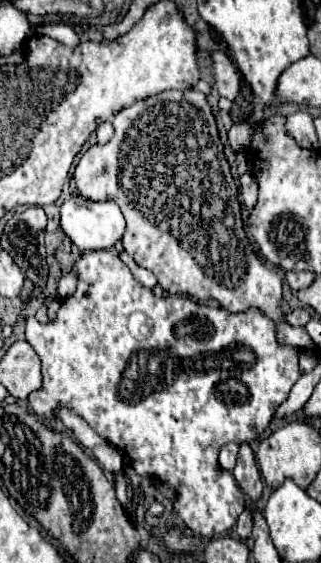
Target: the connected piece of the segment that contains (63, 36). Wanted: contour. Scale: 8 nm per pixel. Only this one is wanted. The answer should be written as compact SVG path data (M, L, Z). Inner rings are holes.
M43 24L38 25L32 29L36 35L46 35L46 37L52 37L69 47L75 47L80 43L78 41L78 35L74 33L74 29L70 25L66 24Z

